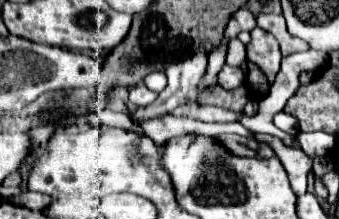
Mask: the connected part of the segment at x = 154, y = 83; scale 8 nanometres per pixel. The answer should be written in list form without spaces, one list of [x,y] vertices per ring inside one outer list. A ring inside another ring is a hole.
[[[152,72],[150,76],[146,76],[146,80],[144,80],[144,84],[146,84],[146,88],[150,88],[150,90],[154,90],[154,92],[162,92],[164,90],[164,78],[166,78],[166,74],[164,72]]]

